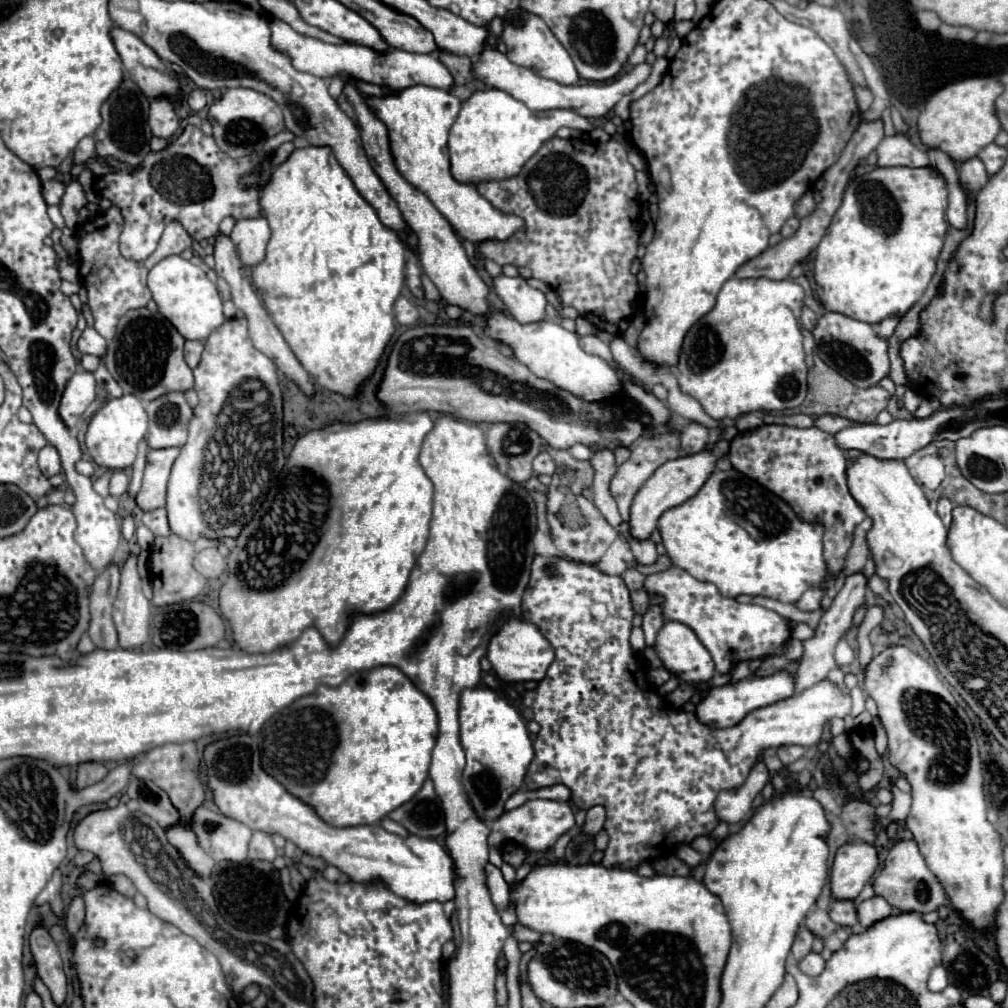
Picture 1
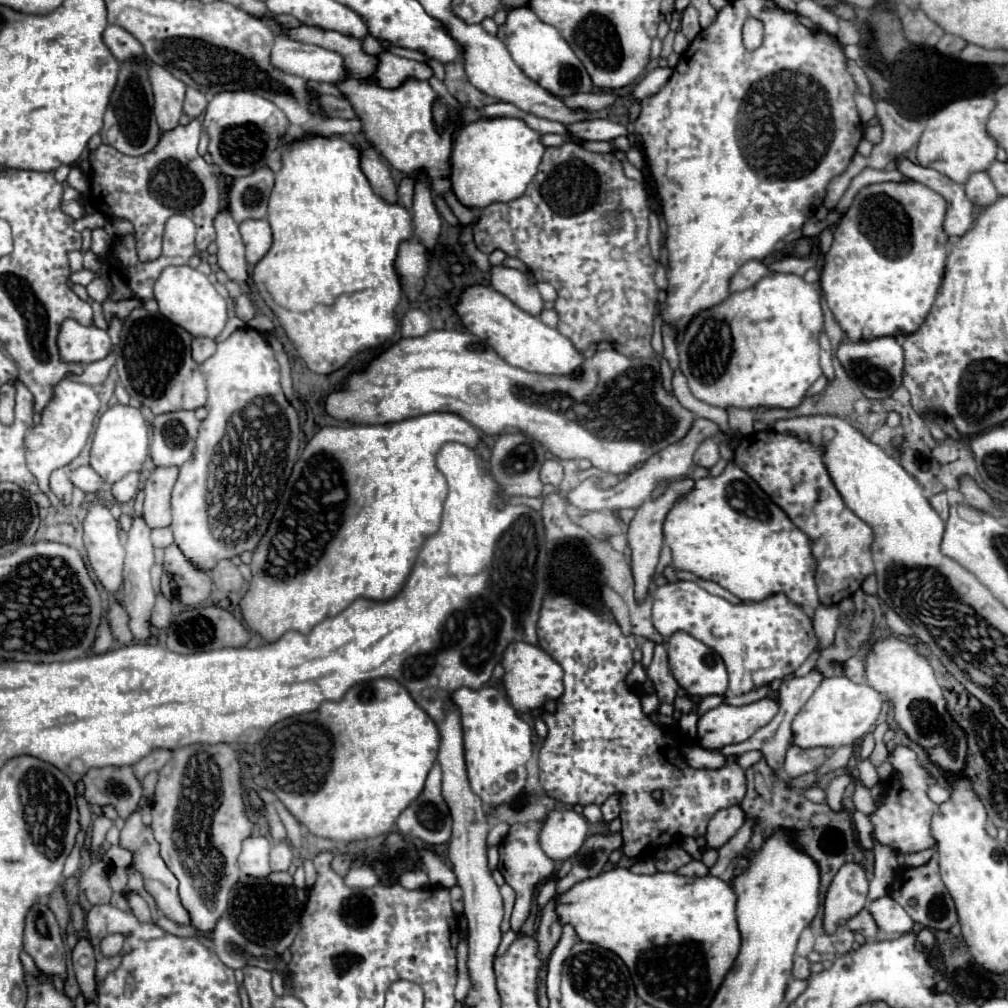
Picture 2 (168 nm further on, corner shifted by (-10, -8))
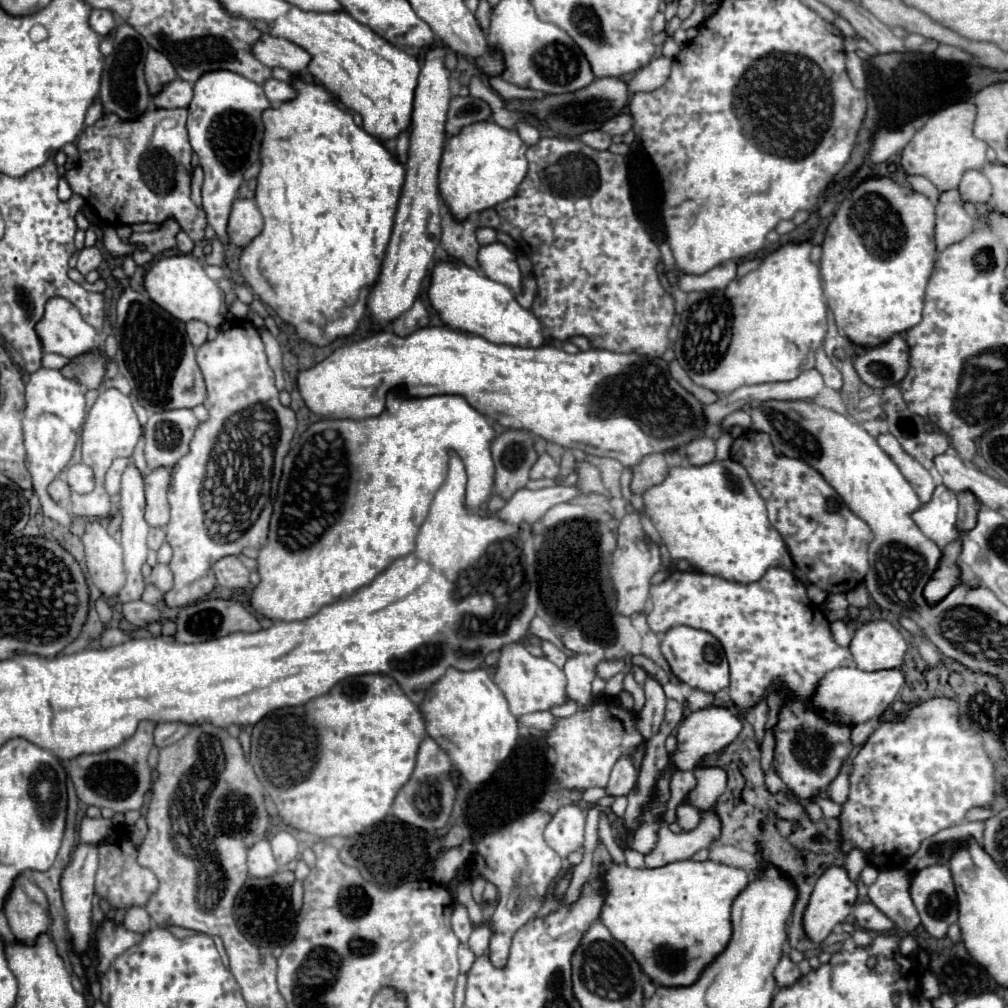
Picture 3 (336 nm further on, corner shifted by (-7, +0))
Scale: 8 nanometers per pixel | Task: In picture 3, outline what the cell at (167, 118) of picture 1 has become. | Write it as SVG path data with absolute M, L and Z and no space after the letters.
M150 48L148 58L146 58L146 84L150 88L150 94L152 96L160 94L162 88L176 78L178 78L176 70L172 68L170 60L164 54Z

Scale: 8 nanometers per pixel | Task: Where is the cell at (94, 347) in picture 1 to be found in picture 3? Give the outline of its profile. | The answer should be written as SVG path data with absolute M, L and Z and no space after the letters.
M52 298L46 304L44 318L36 324L44 352L78 358L96 350L98 332L84 322L80 312L64 298Z

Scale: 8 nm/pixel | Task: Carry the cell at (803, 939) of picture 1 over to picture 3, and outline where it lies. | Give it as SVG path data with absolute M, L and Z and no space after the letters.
M784 956L774 970L774 978L776 978L778 986L790 986L800 978L800 970L788 956Z

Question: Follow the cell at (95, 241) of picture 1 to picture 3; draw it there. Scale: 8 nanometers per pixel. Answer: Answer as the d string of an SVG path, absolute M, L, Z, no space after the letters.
M164 220L164 224L160 224L152 232L132 234L128 242L136 246L136 250L132 252L134 262L146 270L152 264L152 260L162 256L166 250L172 250L178 246L176 236L180 230L182 228L180 224L176 224L176 220Z

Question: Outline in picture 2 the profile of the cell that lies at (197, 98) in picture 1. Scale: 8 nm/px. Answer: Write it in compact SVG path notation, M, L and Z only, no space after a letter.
M187 88L187 94L185 94L185 102L183 102L183 112L189 116L189 118L197 118L205 112L207 108L207 98L195 90L195 88Z

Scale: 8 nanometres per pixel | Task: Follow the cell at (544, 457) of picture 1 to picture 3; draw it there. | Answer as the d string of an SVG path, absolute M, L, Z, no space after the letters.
M540 454L538 462L532 466L530 478L556 478L560 474L558 462L550 454Z

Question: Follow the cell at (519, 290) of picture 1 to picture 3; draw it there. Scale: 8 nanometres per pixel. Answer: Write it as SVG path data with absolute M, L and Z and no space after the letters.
M494 242L494 244L482 246L478 252L478 262L490 280L502 282L514 294L522 292L522 274L520 274L516 256L504 244Z

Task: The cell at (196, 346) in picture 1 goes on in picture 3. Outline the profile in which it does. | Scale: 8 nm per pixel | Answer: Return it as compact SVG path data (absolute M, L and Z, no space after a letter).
M190 320L186 322L186 332L188 332L188 338L192 340L192 346L202 346L208 338L208 326L204 322L198 322L198 320Z

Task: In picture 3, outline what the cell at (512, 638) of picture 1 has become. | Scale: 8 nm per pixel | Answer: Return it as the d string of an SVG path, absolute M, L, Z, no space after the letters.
M520 642L506 644L502 648L494 682L508 698L510 712L514 716L524 716L524 714L530 714L536 710L550 710L552 706L564 704L568 700L566 690L564 690L566 688L564 672L556 664L552 664L548 658L532 656Z

